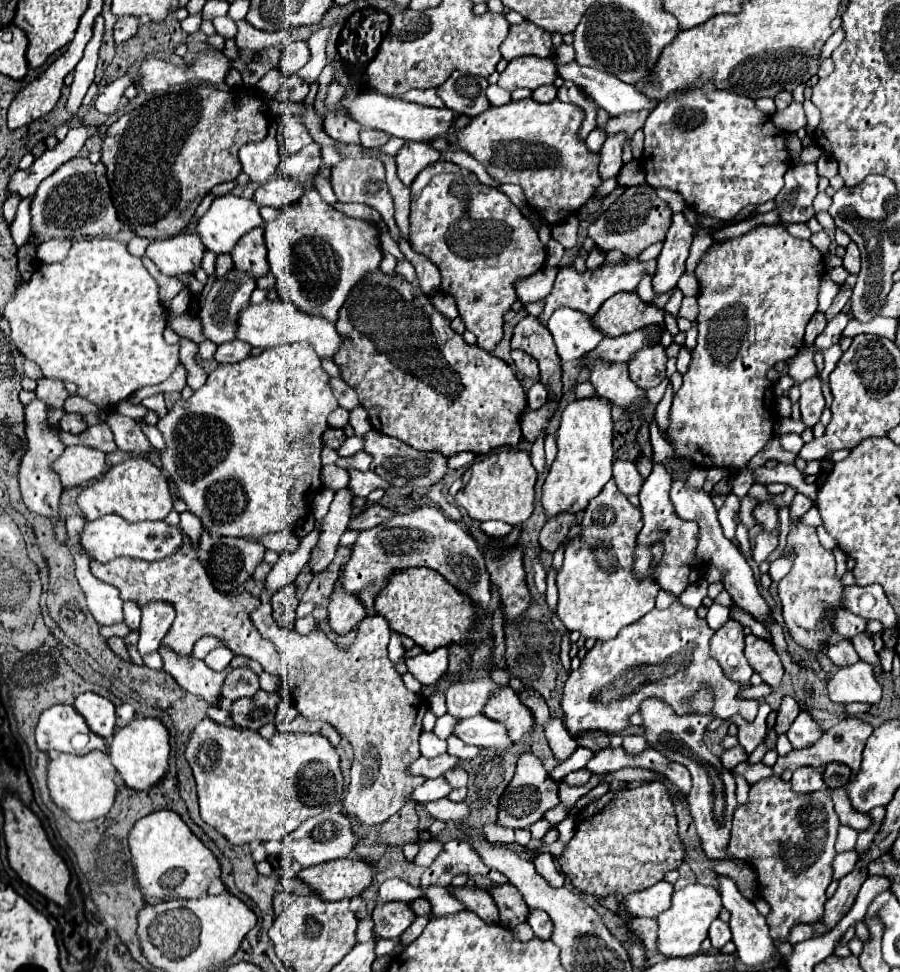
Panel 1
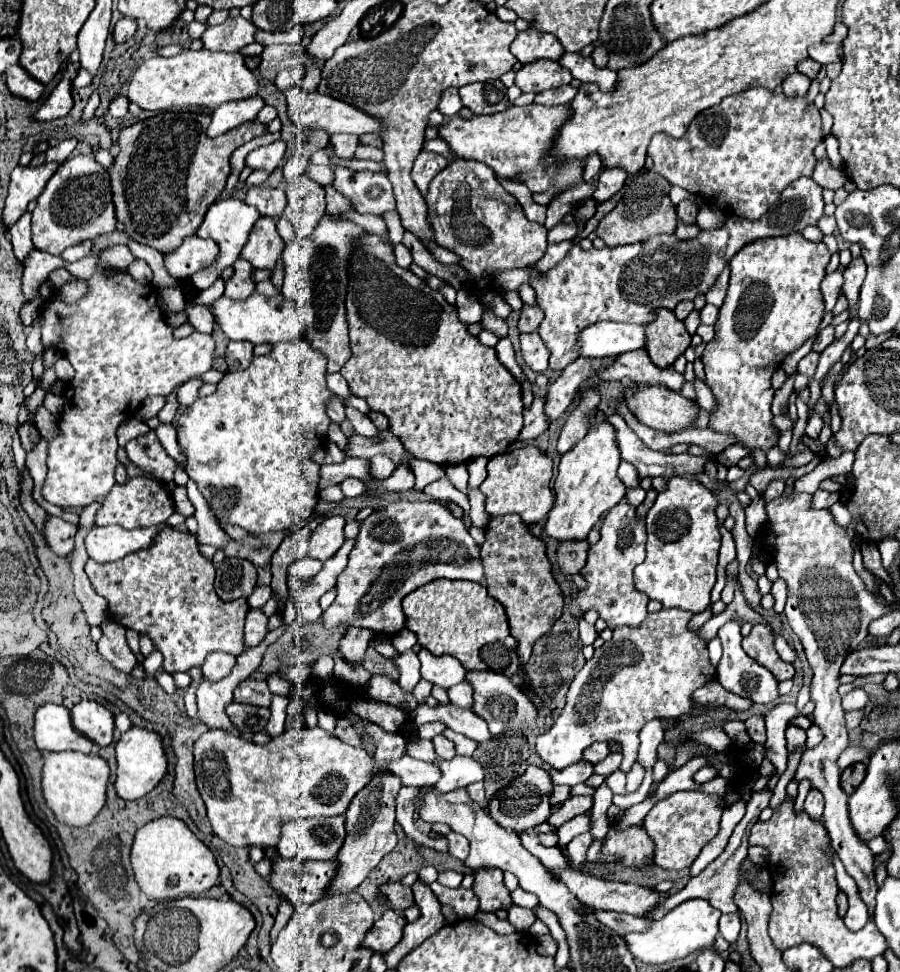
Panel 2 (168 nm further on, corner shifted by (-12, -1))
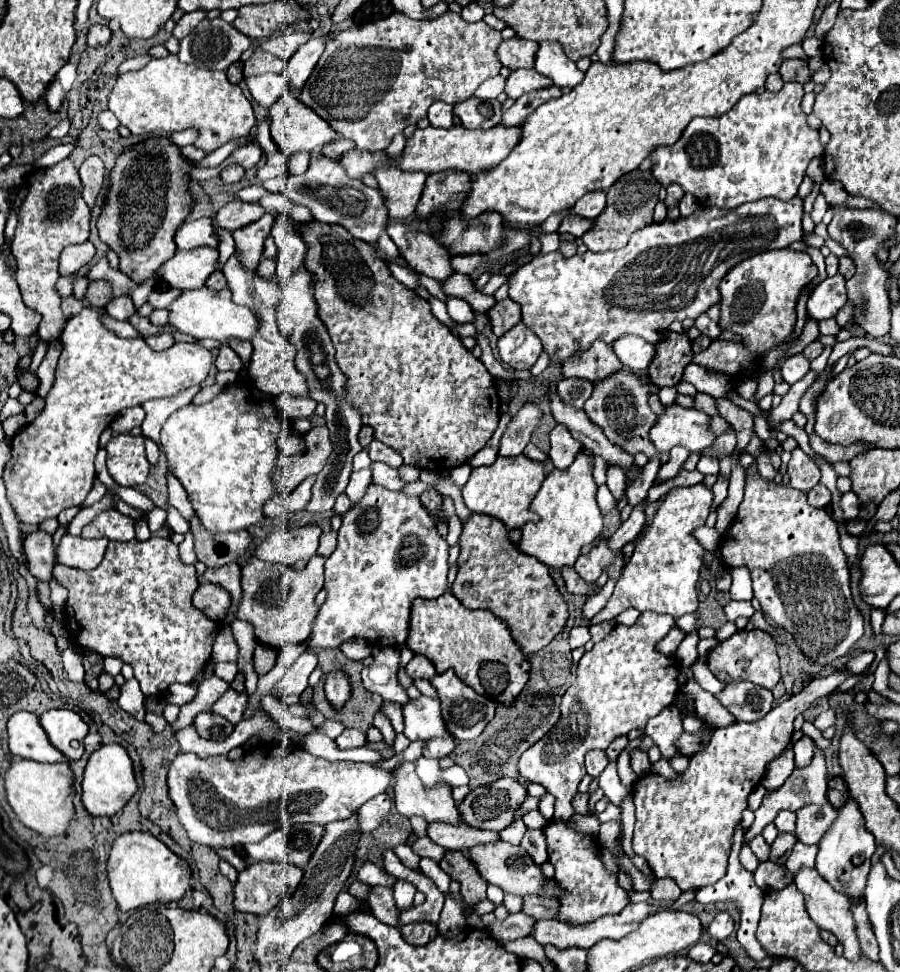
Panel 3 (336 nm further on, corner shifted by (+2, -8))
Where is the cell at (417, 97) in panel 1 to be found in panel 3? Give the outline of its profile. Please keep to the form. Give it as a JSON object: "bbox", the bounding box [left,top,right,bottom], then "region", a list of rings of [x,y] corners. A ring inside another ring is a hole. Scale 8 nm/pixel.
{"bbox":[428,102,454,128],"region":[[[434,102],[428,110],[430,126],[434,128],[450,128],[454,124],[454,108],[446,102]]]}

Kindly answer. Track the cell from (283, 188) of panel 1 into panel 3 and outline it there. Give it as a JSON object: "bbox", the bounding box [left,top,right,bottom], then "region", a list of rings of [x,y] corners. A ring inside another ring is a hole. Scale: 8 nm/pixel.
{"bbox":[214,200,266,232],"region":[[[232,200],[226,206],[218,210],[214,216],[214,222],[218,228],[224,228],[228,232],[234,232],[246,224],[252,224],[258,216],[262,216],[266,210],[256,204],[256,202],[242,202],[242,200]]]}

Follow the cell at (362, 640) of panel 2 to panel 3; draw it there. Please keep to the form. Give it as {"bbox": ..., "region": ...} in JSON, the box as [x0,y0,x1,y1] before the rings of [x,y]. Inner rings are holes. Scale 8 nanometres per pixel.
{"bbox":[326,670,350,710],"region":[[[338,670],[338,672],[330,672],[328,678],[326,678],[326,700],[330,702],[330,706],[334,710],[340,710],[348,698],[350,698],[350,682],[348,682],[348,676]]]}

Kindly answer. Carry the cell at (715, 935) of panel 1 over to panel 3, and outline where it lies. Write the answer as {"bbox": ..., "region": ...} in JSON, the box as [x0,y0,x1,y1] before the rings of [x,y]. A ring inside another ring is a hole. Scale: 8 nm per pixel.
{"bbox":[708,912,734,942],"region":[[[720,912],[720,914],[712,920],[712,924],[710,924],[710,928],[708,928],[710,936],[712,936],[714,940],[718,940],[718,942],[724,940],[724,938],[728,938],[732,930],[734,930],[734,918],[732,918],[728,912]]]}

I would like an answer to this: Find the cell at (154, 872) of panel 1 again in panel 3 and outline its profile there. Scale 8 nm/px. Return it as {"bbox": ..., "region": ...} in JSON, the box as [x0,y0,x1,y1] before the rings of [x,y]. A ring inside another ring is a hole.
{"bbox":[108,832,190,912],"region":[[[128,832],[114,840],[108,856],[108,880],[114,900],[122,912],[130,912],[154,902],[174,902],[190,888],[190,868],[150,832]]]}

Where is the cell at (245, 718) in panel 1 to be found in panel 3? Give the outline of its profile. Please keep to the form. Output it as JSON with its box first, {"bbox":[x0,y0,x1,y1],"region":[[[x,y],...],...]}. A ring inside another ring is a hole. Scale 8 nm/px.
{"bbox":[192,712,234,740],"region":[[[200,712],[194,718],[192,726],[206,740],[224,740],[234,730],[234,726],[230,726],[230,722],[222,720],[222,716],[214,716],[212,712]]]}

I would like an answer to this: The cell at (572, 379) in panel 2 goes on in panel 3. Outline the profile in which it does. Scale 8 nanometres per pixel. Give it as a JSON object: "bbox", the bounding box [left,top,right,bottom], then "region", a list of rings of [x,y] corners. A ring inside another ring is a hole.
{"bbox":[498,404,542,456],"region":[[[524,404],[518,410],[518,414],[514,414],[510,424],[506,426],[502,440],[500,440],[498,456],[518,456],[518,454],[522,454],[522,450],[530,442],[530,434],[538,426],[540,418],[542,418],[542,412],[538,410],[536,404]]]}

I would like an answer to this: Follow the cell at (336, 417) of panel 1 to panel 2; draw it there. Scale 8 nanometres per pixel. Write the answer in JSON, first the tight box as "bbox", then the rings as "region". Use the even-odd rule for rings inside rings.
{"bbox":[328,401,346,425],"region":[[[332,401],[332,405],[328,405],[328,417],[330,417],[332,423],[338,423],[338,425],[340,425],[340,423],[346,419],[346,415],[344,415],[344,407],[342,407],[340,403]]]}

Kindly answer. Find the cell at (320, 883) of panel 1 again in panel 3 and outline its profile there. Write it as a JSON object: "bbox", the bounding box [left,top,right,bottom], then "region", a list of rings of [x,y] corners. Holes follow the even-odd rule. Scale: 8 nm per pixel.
{"bbox":[234,862,302,916],"region":[[[258,862],[246,866],[242,872],[238,872],[238,880],[234,884],[234,910],[244,914],[256,914],[264,916],[272,908],[276,908],[294,888],[298,888],[302,878],[302,870],[294,864],[270,864],[270,862]]]}

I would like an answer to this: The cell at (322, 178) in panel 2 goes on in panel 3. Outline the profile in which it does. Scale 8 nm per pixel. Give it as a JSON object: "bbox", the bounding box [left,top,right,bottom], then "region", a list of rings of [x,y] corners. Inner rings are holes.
{"bbox":[290,152,310,174],"region":[[[298,152],[290,158],[290,174],[302,174],[306,172],[308,168],[308,160],[310,160],[310,154],[308,152]]]}

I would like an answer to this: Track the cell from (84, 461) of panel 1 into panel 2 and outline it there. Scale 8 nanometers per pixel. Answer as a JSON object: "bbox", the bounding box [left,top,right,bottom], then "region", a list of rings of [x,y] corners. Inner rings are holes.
{"bbox":[38,265,214,507],"region":[[[96,265],[90,279],[70,277],[68,283],[86,283],[86,293],[76,303],[66,303],[62,291],[44,305],[38,323],[42,333],[42,343],[46,349],[56,349],[74,367],[76,375],[66,391],[66,403],[60,417],[60,437],[52,439],[48,445],[48,477],[42,487],[42,497],[48,503],[68,507],[86,507],[92,501],[100,501],[116,483],[114,467],[118,463],[116,451],[116,429],[120,423],[130,419],[138,405],[150,395],[168,395],[180,383],[194,379],[208,369],[212,369],[214,359],[214,339],[212,335],[192,333],[188,339],[174,339],[174,327],[168,325],[158,307],[158,293],[152,285],[138,283],[128,271],[114,271],[104,265]]]}

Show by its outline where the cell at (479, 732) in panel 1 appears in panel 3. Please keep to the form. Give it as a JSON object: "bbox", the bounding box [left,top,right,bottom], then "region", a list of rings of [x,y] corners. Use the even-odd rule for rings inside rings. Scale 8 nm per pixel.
{"bbox":[402,696,450,740],"region":[[[420,696],[402,706],[404,716],[404,734],[408,740],[432,740],[432,738],[450,738],[446,726],[442,724],[440,708],[436,698]]]}

